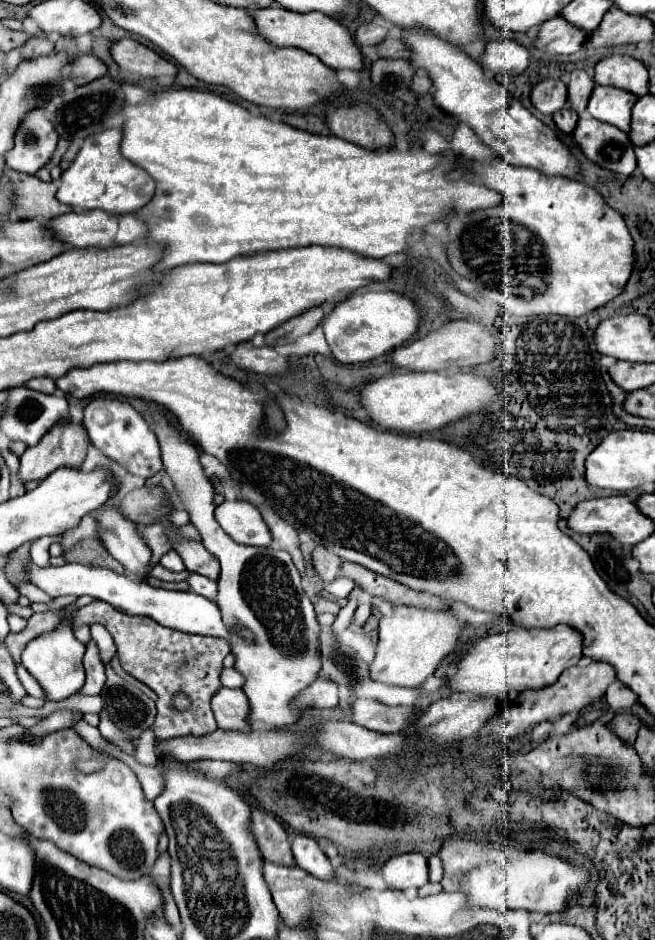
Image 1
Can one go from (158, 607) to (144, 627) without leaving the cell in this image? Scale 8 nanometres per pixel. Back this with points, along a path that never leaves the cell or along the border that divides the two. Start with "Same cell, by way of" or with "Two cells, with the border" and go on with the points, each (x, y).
Two cells, with the border (97, 600), (108, 602), (111, 606), (127, 614), (154, 618), (159, 624), (179, 632), (219, 637), (229, 641)

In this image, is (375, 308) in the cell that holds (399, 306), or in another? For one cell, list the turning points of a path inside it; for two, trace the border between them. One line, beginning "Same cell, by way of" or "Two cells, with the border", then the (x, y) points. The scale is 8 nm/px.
Same cell, by way of (400, 304)

